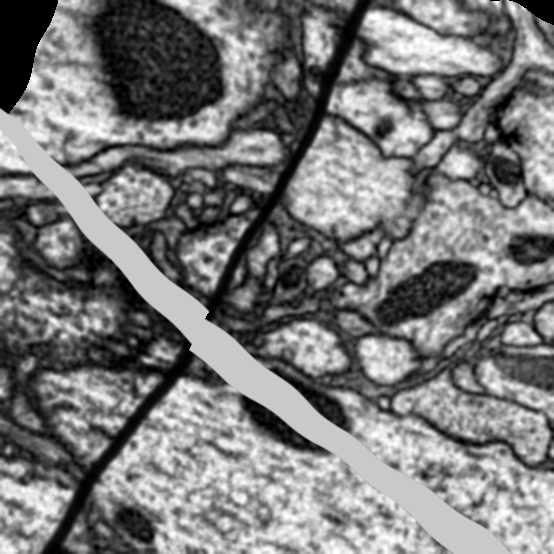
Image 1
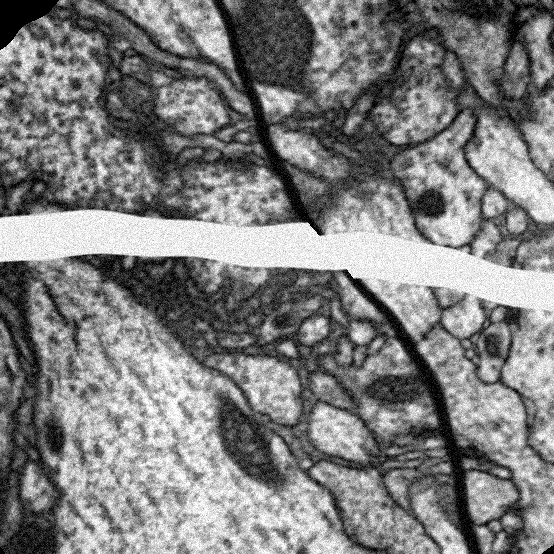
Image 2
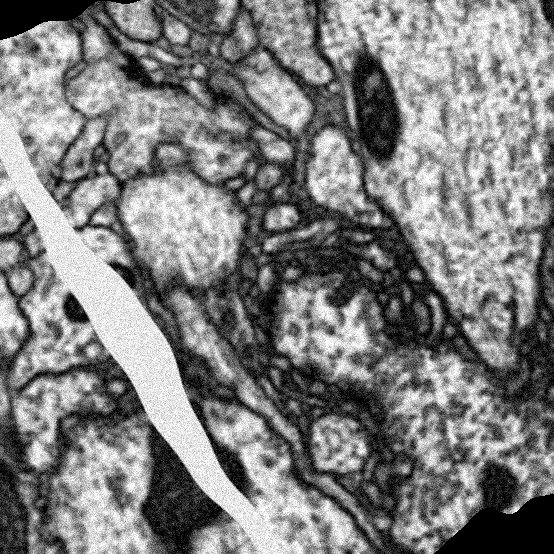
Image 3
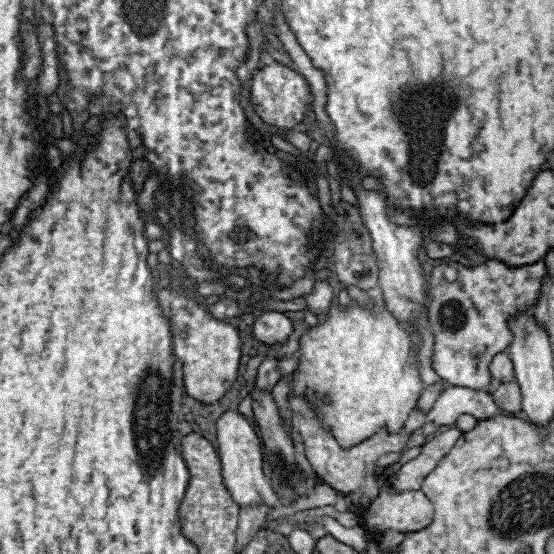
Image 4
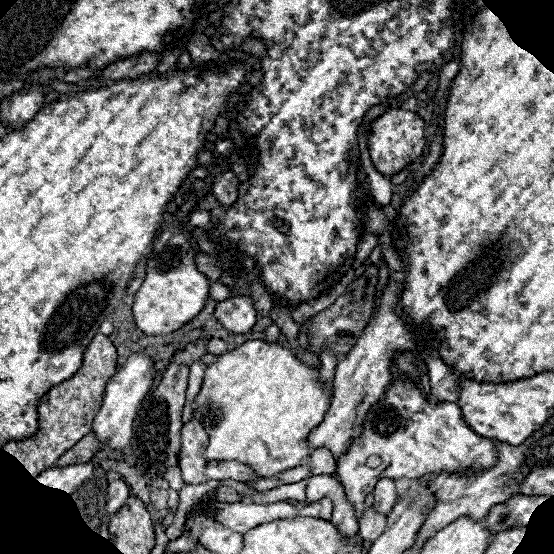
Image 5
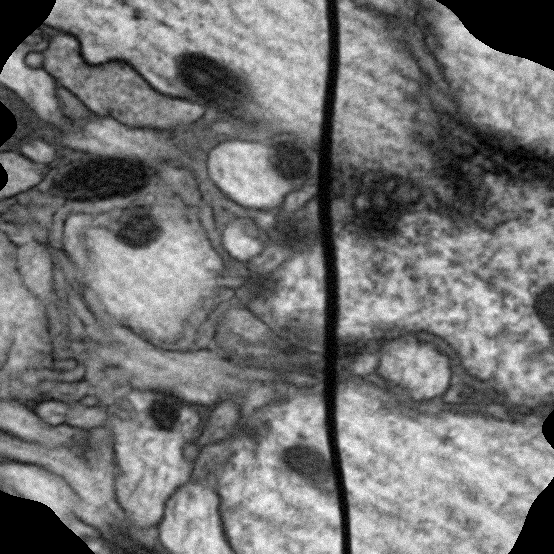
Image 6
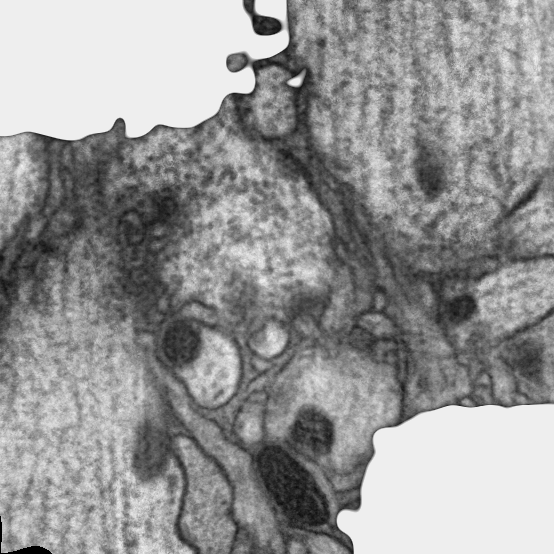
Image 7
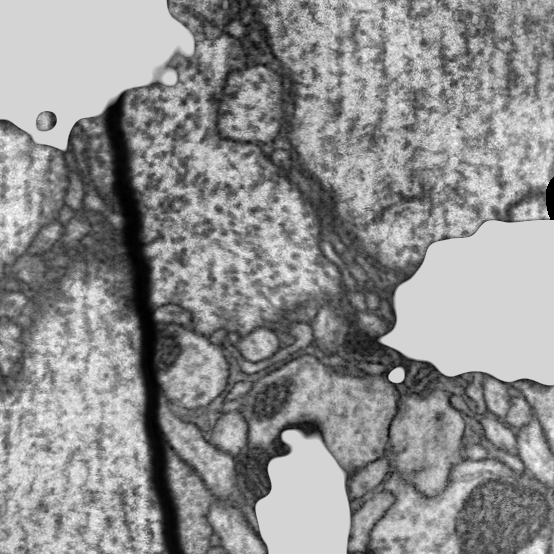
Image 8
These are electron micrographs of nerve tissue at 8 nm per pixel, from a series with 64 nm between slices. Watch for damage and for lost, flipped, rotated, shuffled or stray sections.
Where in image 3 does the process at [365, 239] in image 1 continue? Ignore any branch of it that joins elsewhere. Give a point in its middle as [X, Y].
[243, 195]

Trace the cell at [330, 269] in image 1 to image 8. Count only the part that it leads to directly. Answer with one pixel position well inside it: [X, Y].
[261, 346]

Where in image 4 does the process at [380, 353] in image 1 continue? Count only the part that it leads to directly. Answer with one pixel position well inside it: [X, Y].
[240, 451]

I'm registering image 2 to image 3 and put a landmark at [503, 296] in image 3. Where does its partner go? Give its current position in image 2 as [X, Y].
[71, 318]

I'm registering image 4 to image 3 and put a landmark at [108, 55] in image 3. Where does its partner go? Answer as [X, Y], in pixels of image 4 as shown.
[379, 537]

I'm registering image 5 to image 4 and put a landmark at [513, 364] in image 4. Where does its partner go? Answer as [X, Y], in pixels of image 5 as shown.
[397, 498]

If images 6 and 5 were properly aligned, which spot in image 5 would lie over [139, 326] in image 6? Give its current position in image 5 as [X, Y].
[301, 430]

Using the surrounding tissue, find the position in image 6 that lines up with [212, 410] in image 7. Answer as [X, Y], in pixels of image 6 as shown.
[208, 152]

